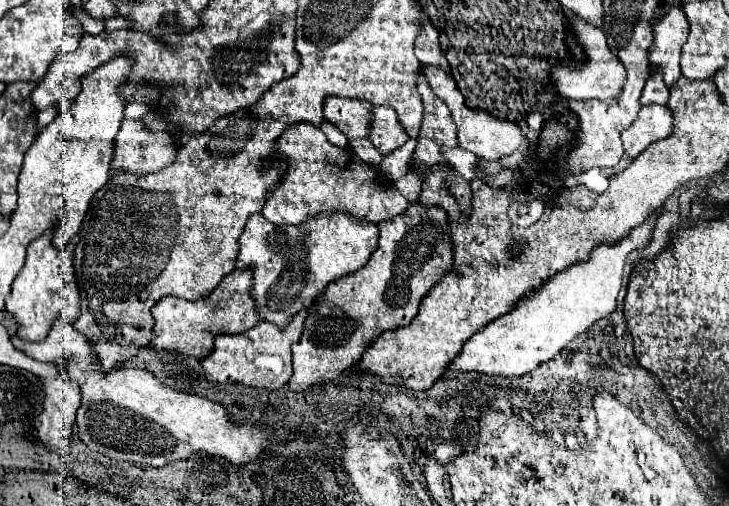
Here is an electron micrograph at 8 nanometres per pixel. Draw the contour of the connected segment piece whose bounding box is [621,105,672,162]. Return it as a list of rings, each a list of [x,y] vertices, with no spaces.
[[[646,105],[640,109],[636,123],[621,133],[625,161],[632,161],[650,143],[656,143],[672,133],[672,113],[666,105]]]

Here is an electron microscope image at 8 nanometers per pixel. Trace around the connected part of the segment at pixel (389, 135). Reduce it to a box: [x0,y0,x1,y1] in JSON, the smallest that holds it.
[370,107,409,155]

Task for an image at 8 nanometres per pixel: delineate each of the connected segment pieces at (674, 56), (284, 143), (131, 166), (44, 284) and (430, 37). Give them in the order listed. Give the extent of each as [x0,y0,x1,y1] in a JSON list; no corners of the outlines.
[[648,7,690,89],[262,123,410,225],[110,119,174,175],[6,231,80,343],[416,29,442,65]]

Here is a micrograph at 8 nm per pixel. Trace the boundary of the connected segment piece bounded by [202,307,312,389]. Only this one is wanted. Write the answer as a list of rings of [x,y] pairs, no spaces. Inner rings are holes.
[[[312,307],[308,311],[300,311],[300,315],[294,315],[292,323],[280,331],[278,327],[272,327],[272,323],[264,323],[260,321],[258,325],[254,325],[250,331],[246,333],[240,333],[240,335],[218,335],[216,341],[214,341],[214,351],[202,361],[202,373],[204,377],[218,385],[218,383],[240,383],[240,385],[246,385],[246,387],[256,387],[256,389],[280,389],[284,387],[290,377],[292,377],[292,343],[296,339],[300,339],[300,333],[302,333],[302,327],[304,327],[304,319],[306,315],[312,311]]]

